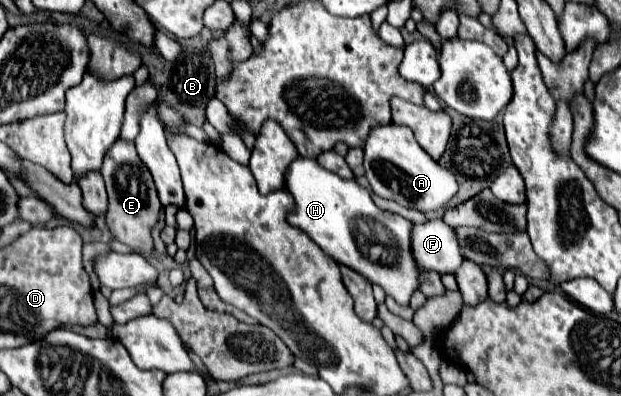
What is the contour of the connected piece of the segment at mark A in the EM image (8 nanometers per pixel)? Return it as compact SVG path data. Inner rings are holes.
M385 125L371 131L365 145L365 177L369 179L371 189L383 199L391 199L403 207L417 209L421 213L437 211L447 207L451 197L457 193L455 175L433 161L415 141L413 131L405 125ZM397 179L397 189L393 181Z

